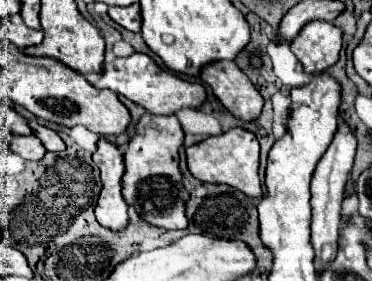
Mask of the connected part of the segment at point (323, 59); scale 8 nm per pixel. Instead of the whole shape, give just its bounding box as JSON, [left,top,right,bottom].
[289,20,341,74]

